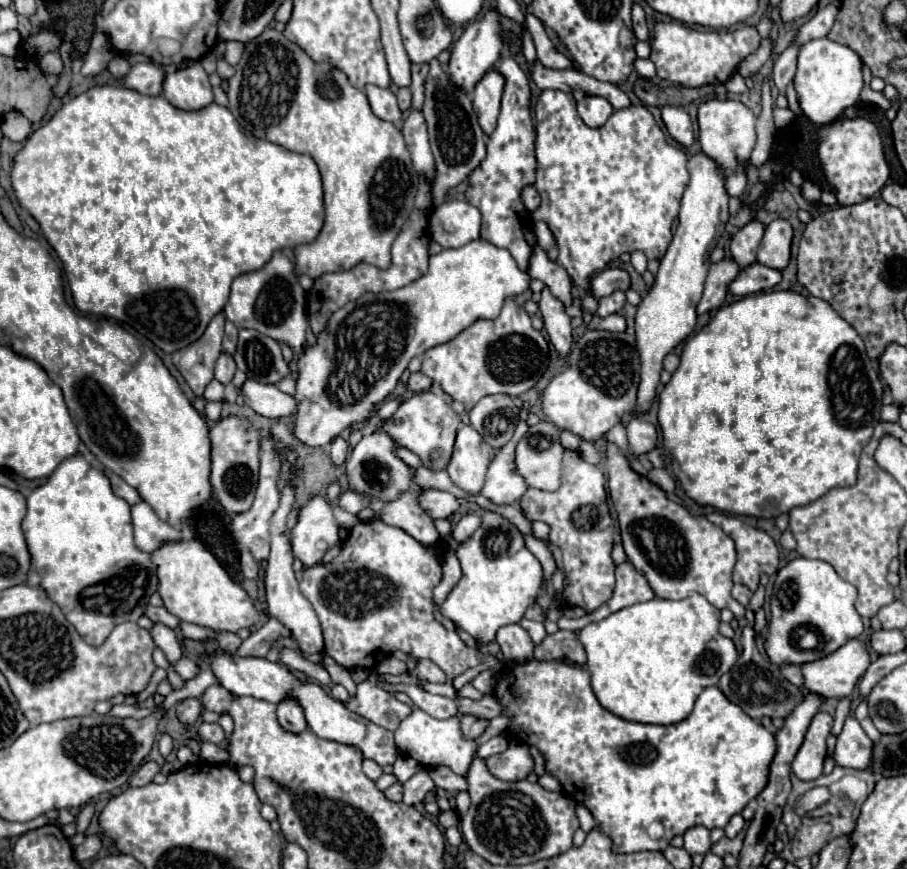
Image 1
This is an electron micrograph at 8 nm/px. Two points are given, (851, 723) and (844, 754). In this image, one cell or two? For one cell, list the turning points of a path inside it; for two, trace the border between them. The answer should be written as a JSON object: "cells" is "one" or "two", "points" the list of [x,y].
{"cells":"one","points":[[849,752]]}

